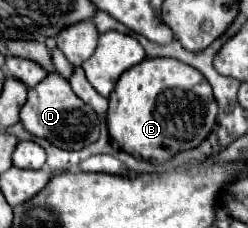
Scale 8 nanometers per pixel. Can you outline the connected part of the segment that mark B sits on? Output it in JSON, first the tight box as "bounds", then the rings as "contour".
{"bounds":[107,58,217,162],"contour":[[[145,58],[115,84],[109,96],[107,126],[121,150],[149,162],[167,162],[181,150],[199,146],[213,130],[217,102],[197,68],[175,58]]]}

